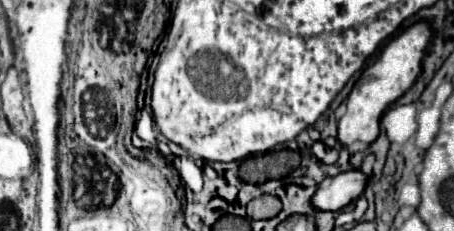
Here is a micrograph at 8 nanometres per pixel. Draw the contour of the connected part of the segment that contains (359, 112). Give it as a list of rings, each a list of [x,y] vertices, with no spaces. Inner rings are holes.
[[[419,22],[411,28],[407,28],[401,36],[393,38],[385,46],[385,50],[381,52],[377,62],[371,64],[361,74],[361,78],[357,80],[357,84],[353,86],[353,90],[347,98],[347,110],[337,124],[337,140],[341,142],[341,146],[351,146],[353,142],[363,142],[369,146],[377,140],[381,116],[415,82],[415,78],[419,74],[419,64],[421,64],[423,52],[429,42],[431,42],[431,28],[429,28],[429,24]]]

